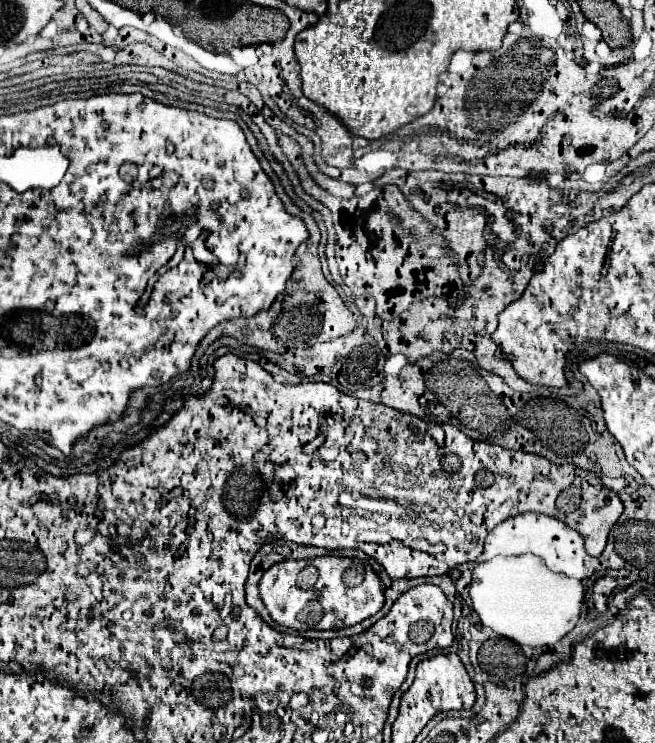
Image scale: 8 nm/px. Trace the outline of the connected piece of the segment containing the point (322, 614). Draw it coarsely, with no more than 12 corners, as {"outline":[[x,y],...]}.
{"outline":[[367,562],[273,564],[269,616],[293,632],[341,630],[385,602]]}

